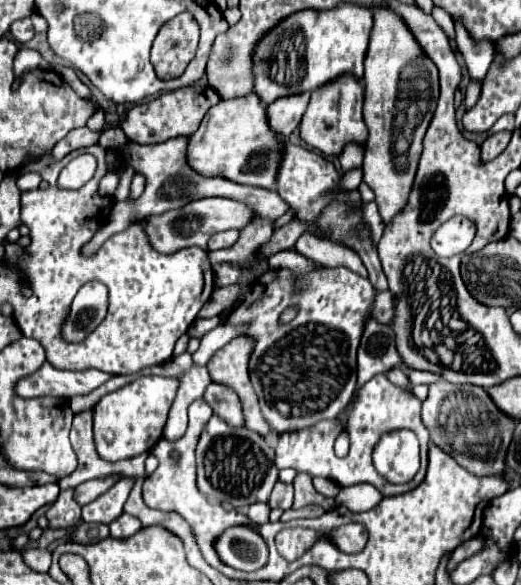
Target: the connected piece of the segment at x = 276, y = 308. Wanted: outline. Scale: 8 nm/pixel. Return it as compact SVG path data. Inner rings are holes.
M319 265L299 277L293 271L277 269L267 271L249 283L249 295L231 311L229 323L249 323L247 335L257 339L257 347L249 361L249 375L259 397L261 413L277 433L311 427L321 419L333 419L347 407L357 385L355 355L361 339L361 323L367 313L373 313L379 323L391 323L395 319L395 299L389 291L377 293L369 279L359 277L345 267L329 269ZM289 305L297 305L299 313L291 323L279 325L279 315Z

